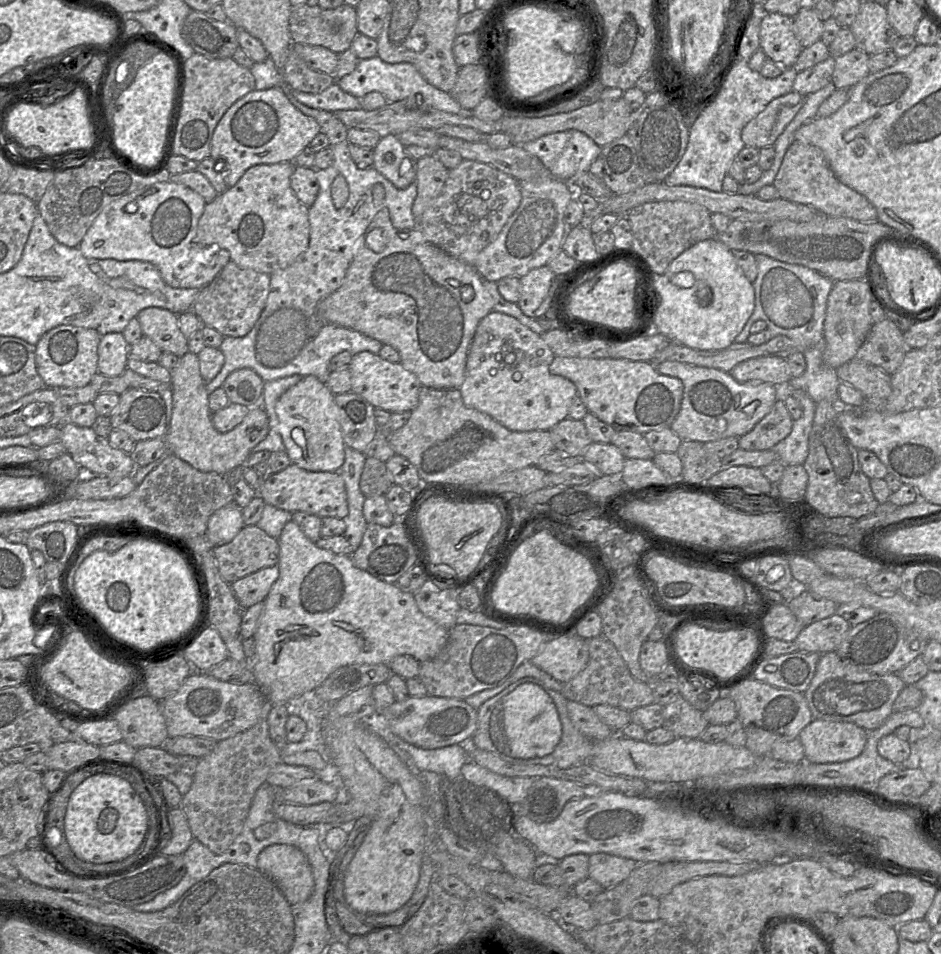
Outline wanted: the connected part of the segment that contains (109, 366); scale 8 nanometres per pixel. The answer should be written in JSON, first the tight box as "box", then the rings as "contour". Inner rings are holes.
{"box":[98,333,131,377],"contour":[[[108,333],[102,336],[98,347],[98,373],[116,377],[127,369],[131,345],[123,333]]]}

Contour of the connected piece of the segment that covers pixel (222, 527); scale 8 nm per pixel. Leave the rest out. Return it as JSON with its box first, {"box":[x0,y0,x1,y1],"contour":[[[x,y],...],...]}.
{"box":[206,502,244,547],"contour":[[[235,502],[216,510],[208,520],[206,536],[212,547],[229,543],[244,527],[242,508]]]}

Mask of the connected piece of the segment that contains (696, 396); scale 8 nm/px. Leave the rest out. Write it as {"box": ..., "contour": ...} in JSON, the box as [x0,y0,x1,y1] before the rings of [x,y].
{"box":[654,361,776,443],"contour":[[[677,361],[654,364],[660,374],[676,377],[683,383],[680,411],[670,426],[682,441],[706,443],[731,436],[739,438],[751,431],[776,402],[776,386],[771,383],[740,383],[722,370]]]}

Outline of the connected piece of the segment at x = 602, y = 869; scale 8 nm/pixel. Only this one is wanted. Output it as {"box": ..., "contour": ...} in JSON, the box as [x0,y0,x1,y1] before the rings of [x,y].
{"box":[588,853,638,889],"contour":[[[595,853],[589,856],[588,877],[598,882],[604,889],[624,881],[638,866],[632,859],[607,853]]]}

